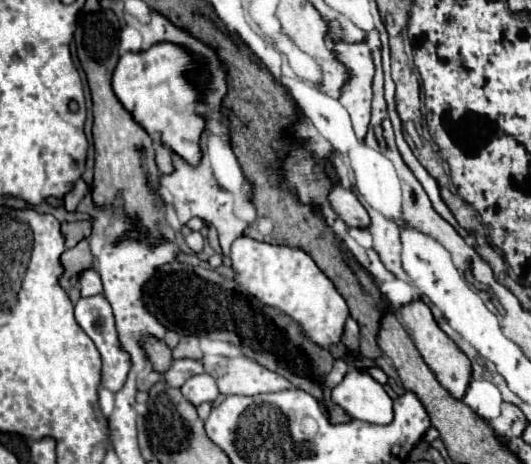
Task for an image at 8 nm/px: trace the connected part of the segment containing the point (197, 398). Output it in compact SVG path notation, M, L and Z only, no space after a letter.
M201 373L201 375L193 375L191 379L187 379L185 385L181 387L181 393L185 395L185 399L191 405L199 407L205 401L213 403L219 395L219 389L217 389L217 383L213 381L213 377L209 377L207 373Z

